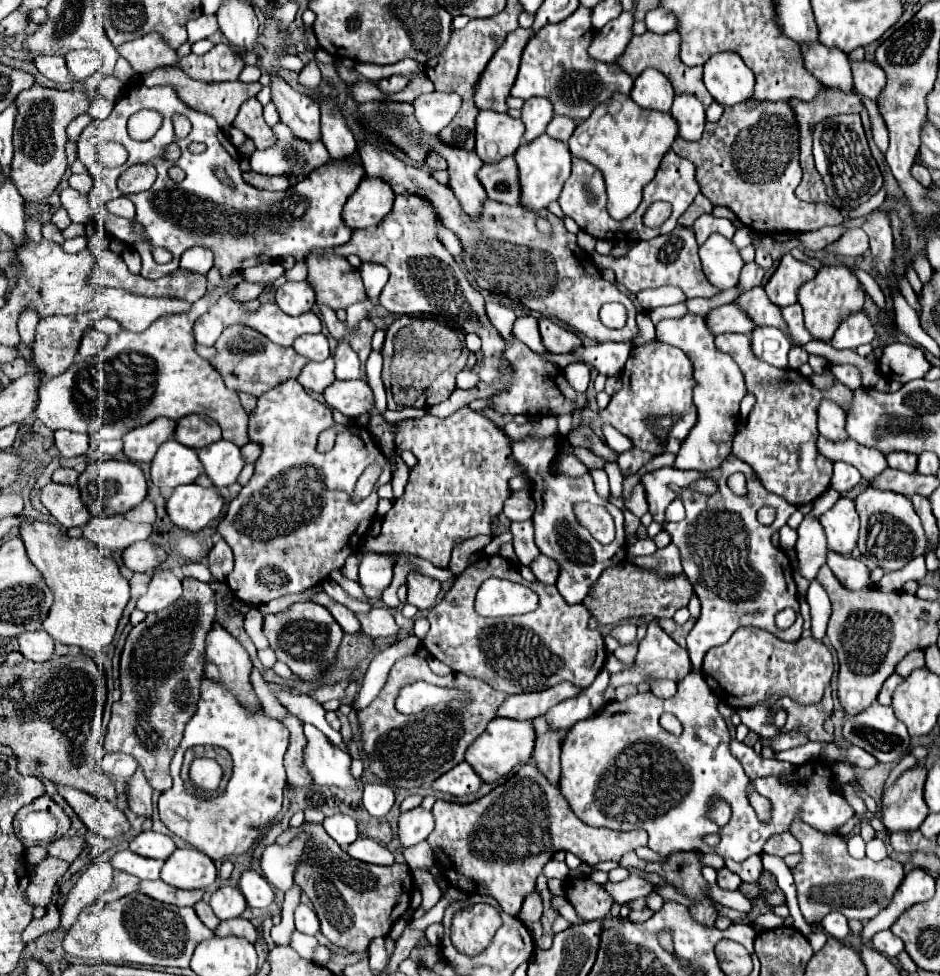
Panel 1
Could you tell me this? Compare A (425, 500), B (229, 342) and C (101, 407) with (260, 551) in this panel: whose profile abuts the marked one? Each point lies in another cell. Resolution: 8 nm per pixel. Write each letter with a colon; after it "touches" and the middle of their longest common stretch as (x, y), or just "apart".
A: touches (362, 540)
B: touches (275, 386)
C: touches (247, 428)

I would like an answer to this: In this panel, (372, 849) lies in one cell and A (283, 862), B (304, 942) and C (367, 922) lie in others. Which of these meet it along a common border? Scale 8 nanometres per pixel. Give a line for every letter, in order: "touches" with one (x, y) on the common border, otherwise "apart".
A: apart
B: apart
C: touches (367, 862)

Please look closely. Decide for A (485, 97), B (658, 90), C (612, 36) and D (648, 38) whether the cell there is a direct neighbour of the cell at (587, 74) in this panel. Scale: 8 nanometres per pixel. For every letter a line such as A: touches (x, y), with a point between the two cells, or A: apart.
A: touches (518, 64)
B: touches (632, 86)
C: touches (594, 58)
D: touches (625, 71)

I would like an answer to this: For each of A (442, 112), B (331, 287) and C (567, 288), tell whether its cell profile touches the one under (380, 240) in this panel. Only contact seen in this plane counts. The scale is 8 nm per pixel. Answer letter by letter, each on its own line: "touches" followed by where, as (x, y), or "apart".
A: apart
B: touches (329, 254)
C: touches (427, 200)

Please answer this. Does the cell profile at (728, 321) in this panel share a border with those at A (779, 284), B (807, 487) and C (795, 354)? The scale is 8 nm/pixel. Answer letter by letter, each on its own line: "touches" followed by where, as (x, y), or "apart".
A: apart
B: touches (733, 332)
C: apart

